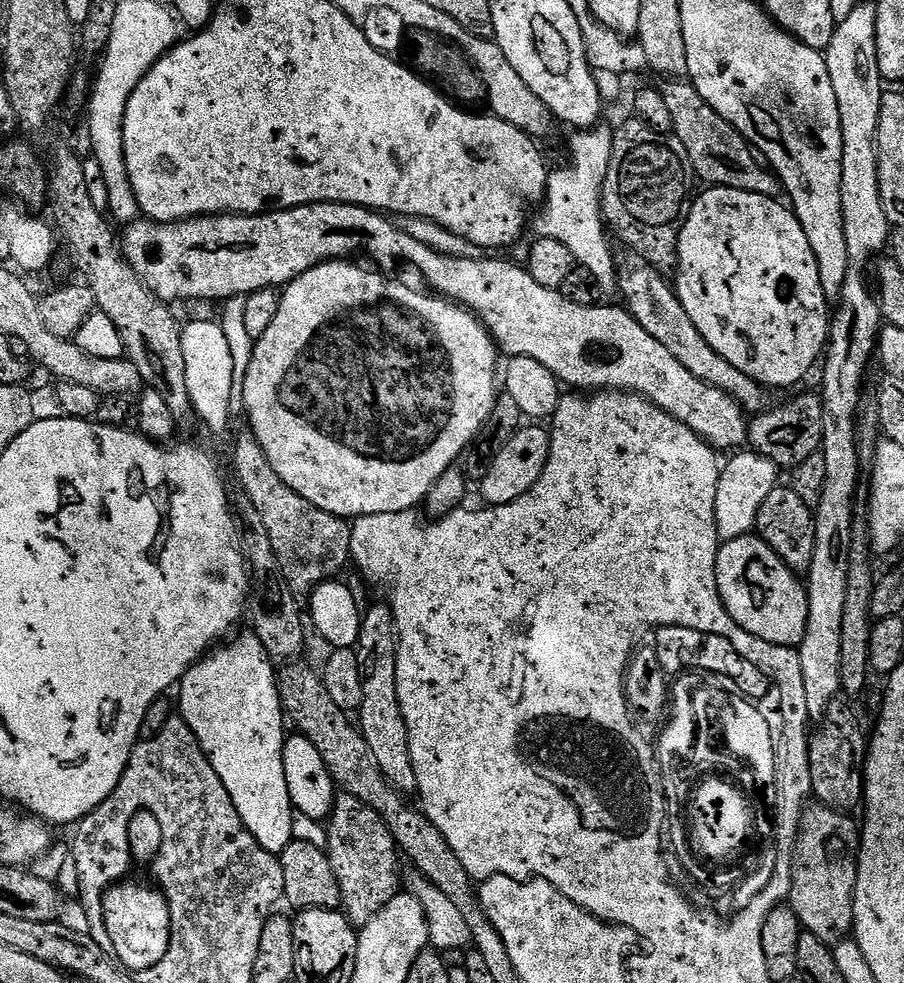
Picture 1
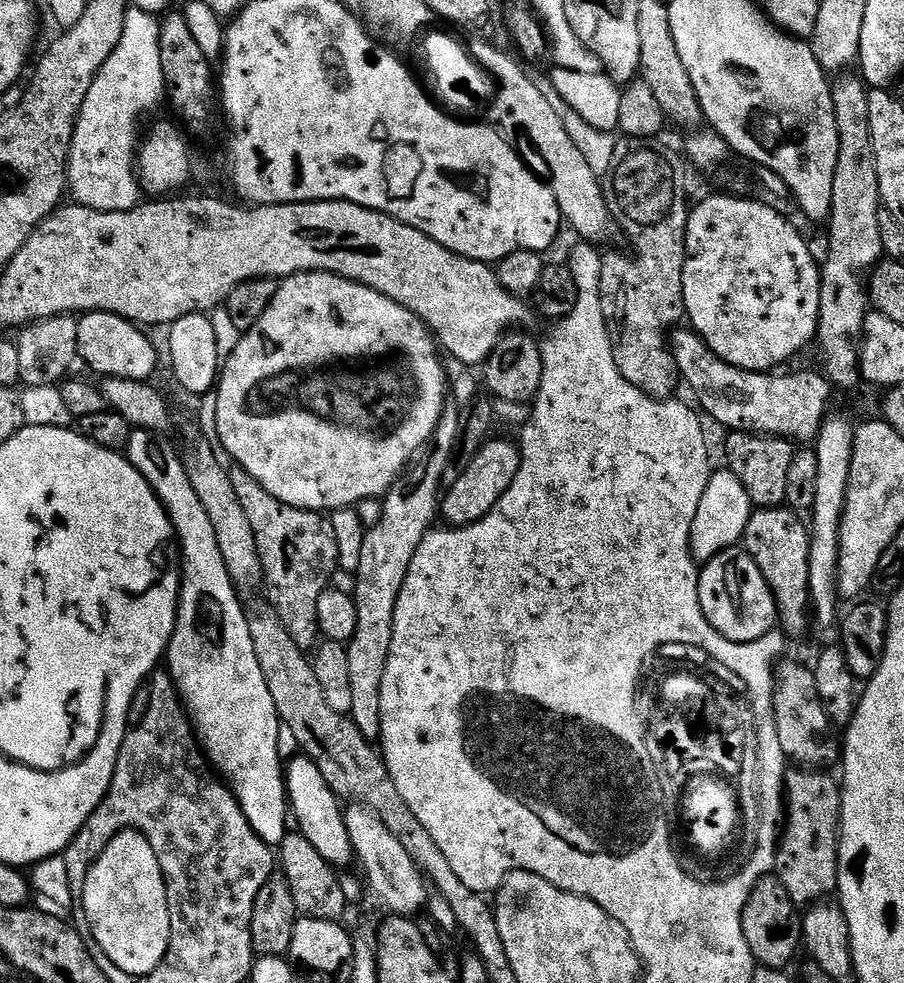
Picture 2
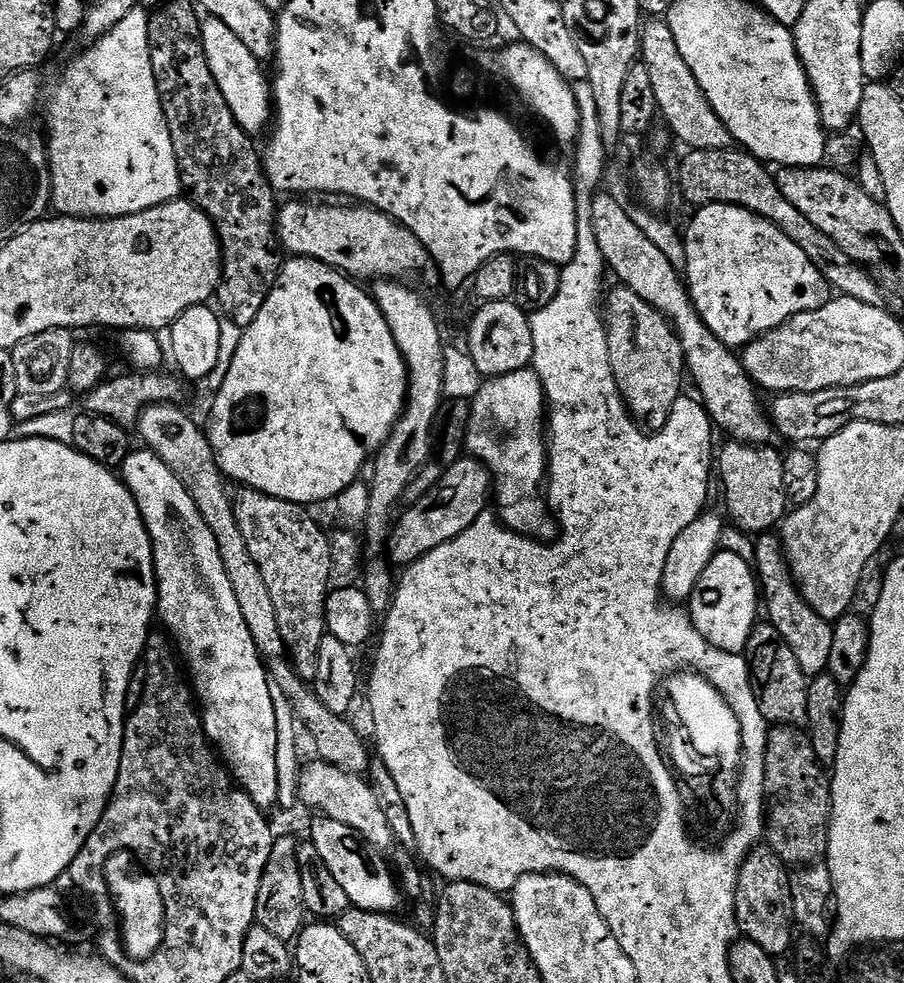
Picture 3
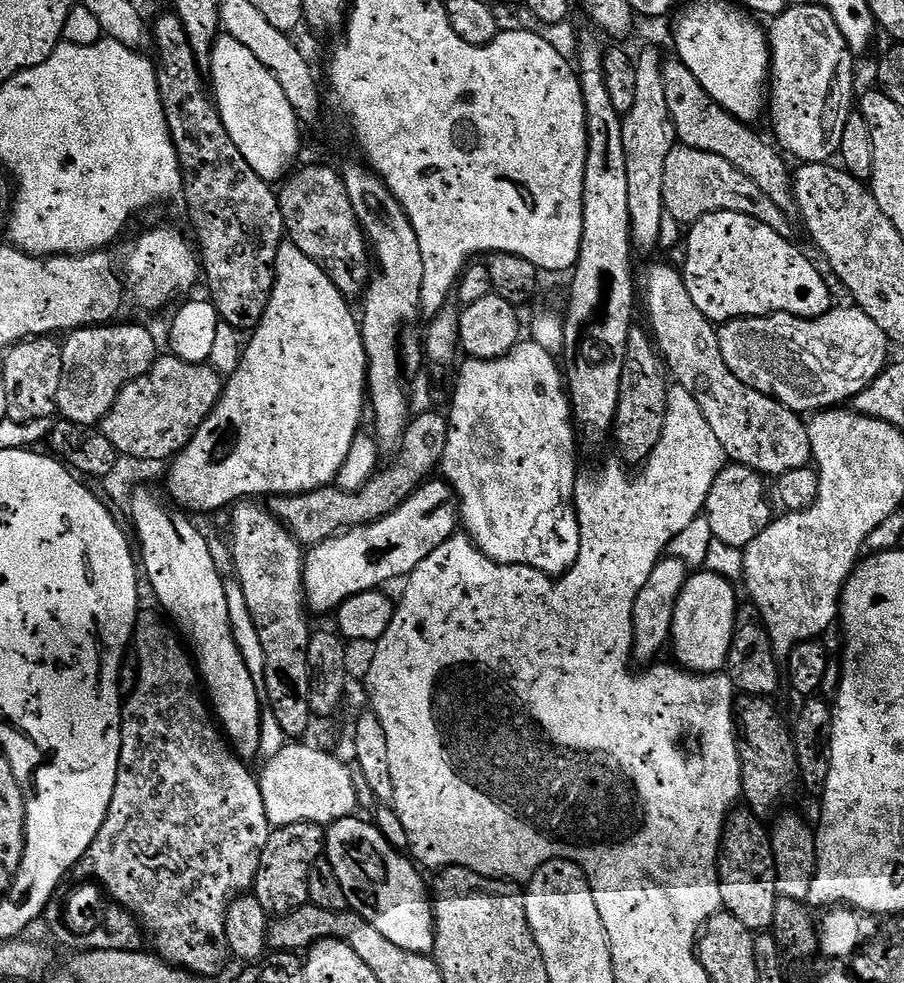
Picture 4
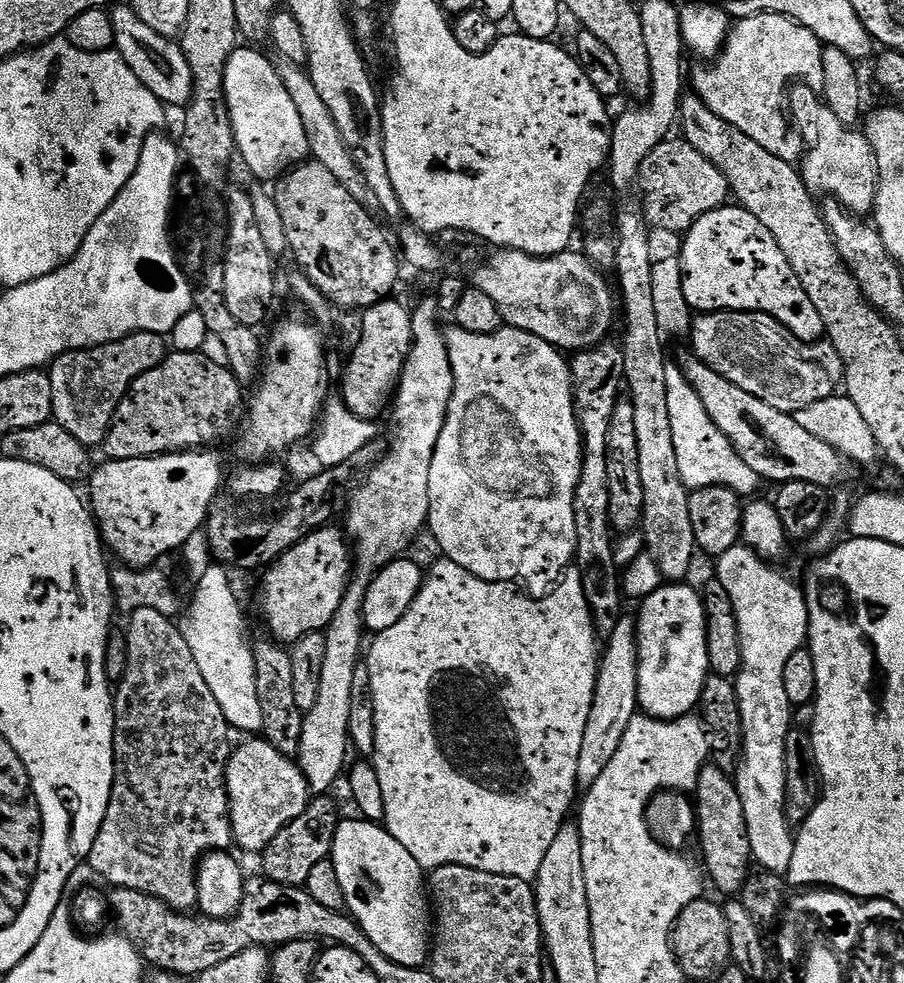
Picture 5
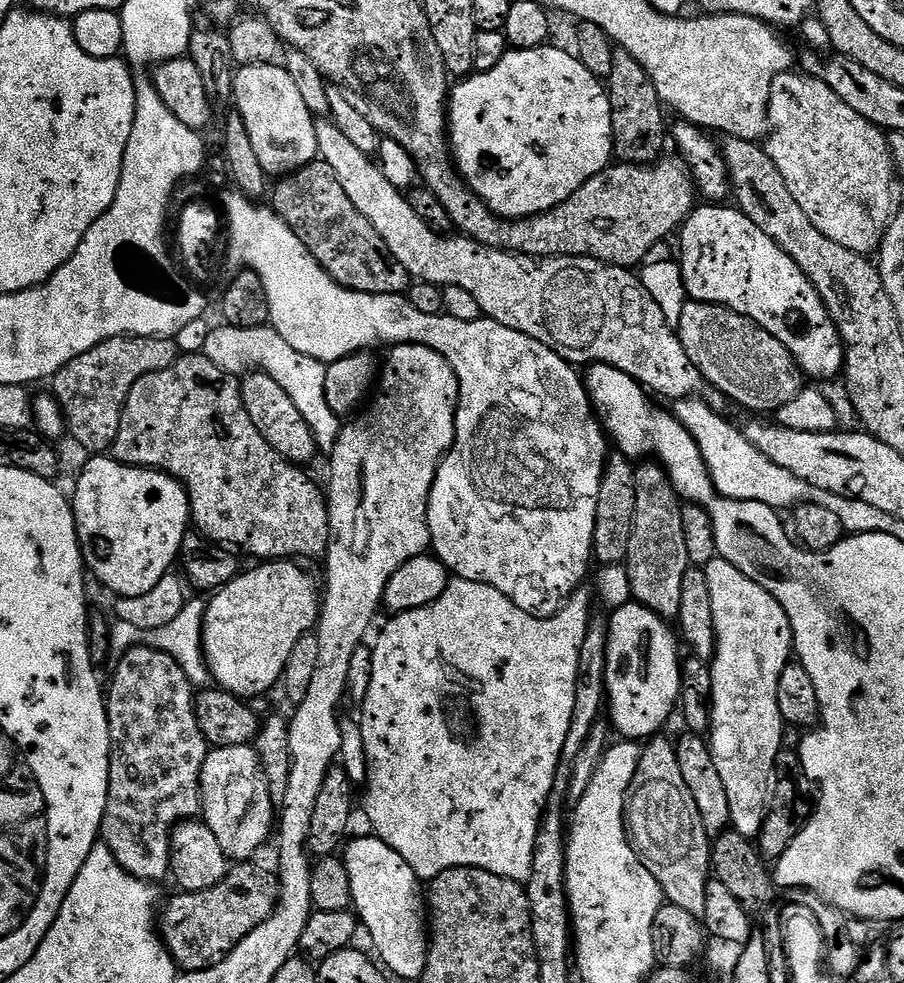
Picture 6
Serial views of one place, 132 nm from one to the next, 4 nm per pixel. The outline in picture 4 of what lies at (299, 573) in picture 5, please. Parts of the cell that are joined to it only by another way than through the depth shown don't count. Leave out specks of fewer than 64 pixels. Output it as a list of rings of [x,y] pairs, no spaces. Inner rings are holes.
[[[432,478],[421,484],[398,510],[386,514],[386,518],[349,528],[326,542],[311,545],[304,557],[307,607],[313,613],[332,614],[342,602],[354,598],[354,594],[383,589],[383,584],[391,580],[403,581],[422,561],[430,558],[442,542],[457,535],[459,519],[456,492],[443,479]]]

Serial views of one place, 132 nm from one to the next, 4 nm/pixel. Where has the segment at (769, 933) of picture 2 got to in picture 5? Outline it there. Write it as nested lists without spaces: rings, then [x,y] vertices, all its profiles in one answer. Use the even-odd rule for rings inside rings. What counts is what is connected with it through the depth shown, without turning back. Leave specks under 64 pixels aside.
[[[705,764],[702,774],[698,774],[694,807],[700,852],[704,855],[703,871],[710,884],[712,879],[713,886],[725,892],[725,897],[735,897],[747,882],[754,864],[750,838],[746,834],[746,813],[742,811],[742,798],[738,798],[735,779],[715,764]]]

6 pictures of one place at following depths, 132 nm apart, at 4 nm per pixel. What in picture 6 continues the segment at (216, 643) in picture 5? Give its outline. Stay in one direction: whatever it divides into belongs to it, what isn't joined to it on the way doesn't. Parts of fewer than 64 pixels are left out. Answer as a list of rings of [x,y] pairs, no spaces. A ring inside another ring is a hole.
[[[189,599],[184,609],[174,622],[156,630],[138,629],[129,623],[117,619],[115,625],[108,632],[108,644],[116,651],[116,654],[129,652],[131,648],[145,647],[162,650],[162,654],[170,654],[182,666],[186,678],[192,683],[193,689],[203,690],[213,683],[212,672],[204,657],[204,609],[206,607],[203,599]]]

